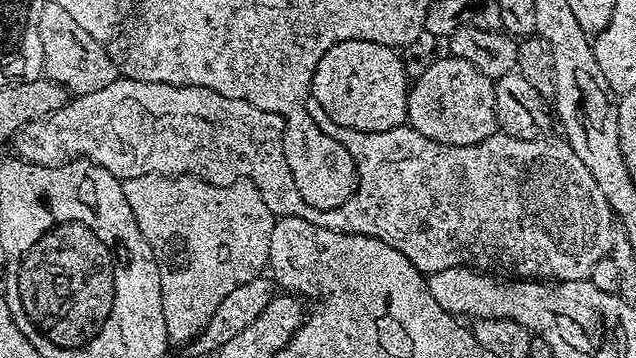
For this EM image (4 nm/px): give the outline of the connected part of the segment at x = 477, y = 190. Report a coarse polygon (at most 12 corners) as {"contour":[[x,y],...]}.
{"contour":[[120,76],[18,131],[119,180],[245,180],[427,276],[581,282],[616,215],[564,140],[335,127],[308,204],[277,114]]}

